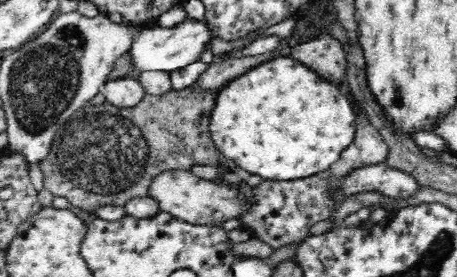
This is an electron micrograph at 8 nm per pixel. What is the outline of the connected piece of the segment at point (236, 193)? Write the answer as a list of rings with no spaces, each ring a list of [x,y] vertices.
[[[184,169],[167,170],[152,178],[147,197],[157,203],[157,210],[172,214],[183,222],[219,227],[225,220],[236,218],[247,210],[247,199],[241,197],[239,189],[223,183],[205,180]]]

